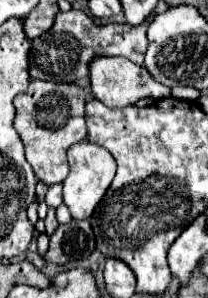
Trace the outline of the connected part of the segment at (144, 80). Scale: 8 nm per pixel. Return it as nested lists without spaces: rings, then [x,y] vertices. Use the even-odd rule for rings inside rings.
[[[95,58],[89,68],[89,80],[95,98],[101,100],[107,108],[125,108],[137,104],[143,98],[163,100],[171,96],[169,88],[163,88],[163,84],[159,84],[157,80],[151,80],[151,74],[143,66],[137,66],[127,58]]]

